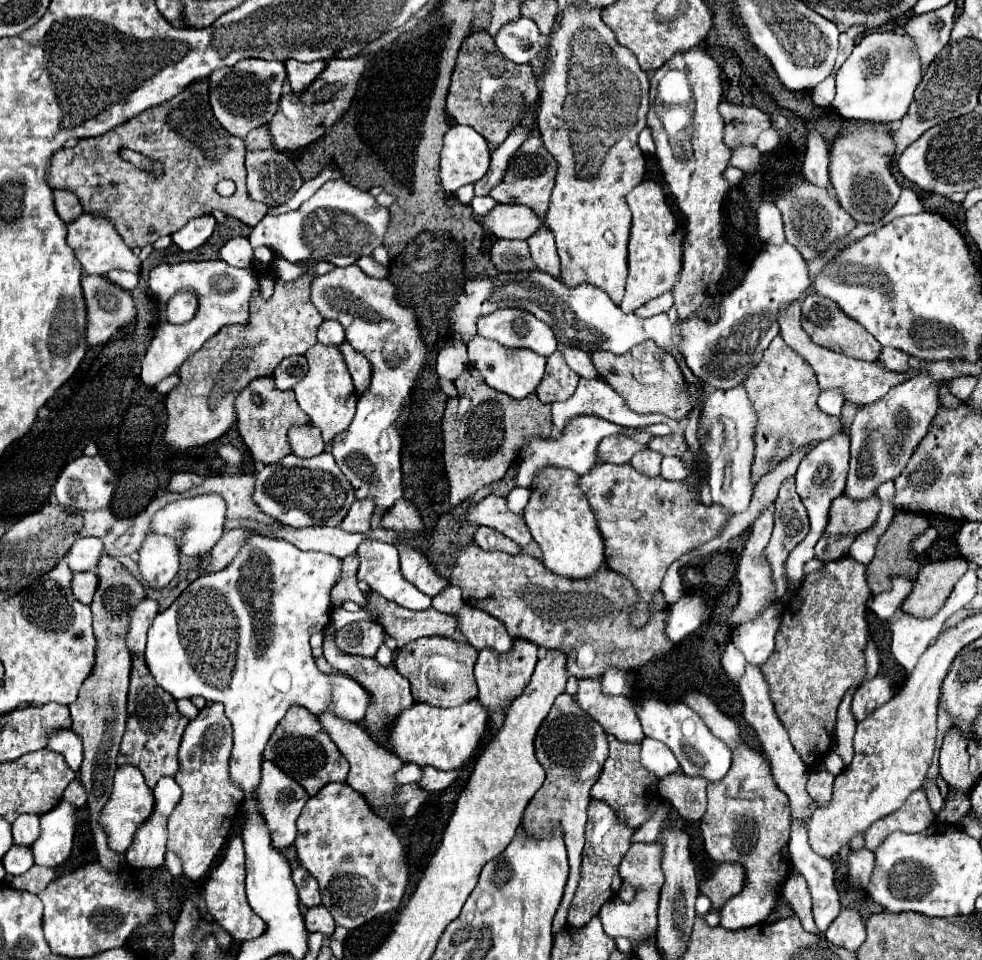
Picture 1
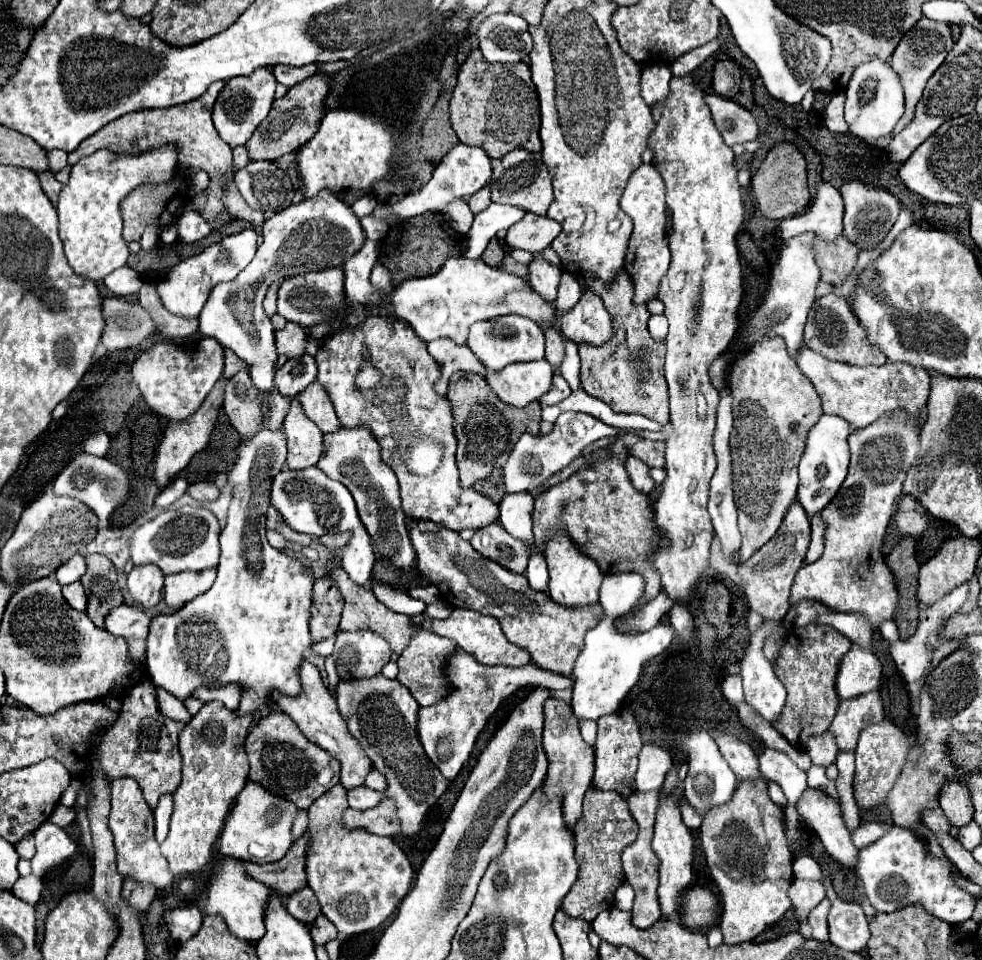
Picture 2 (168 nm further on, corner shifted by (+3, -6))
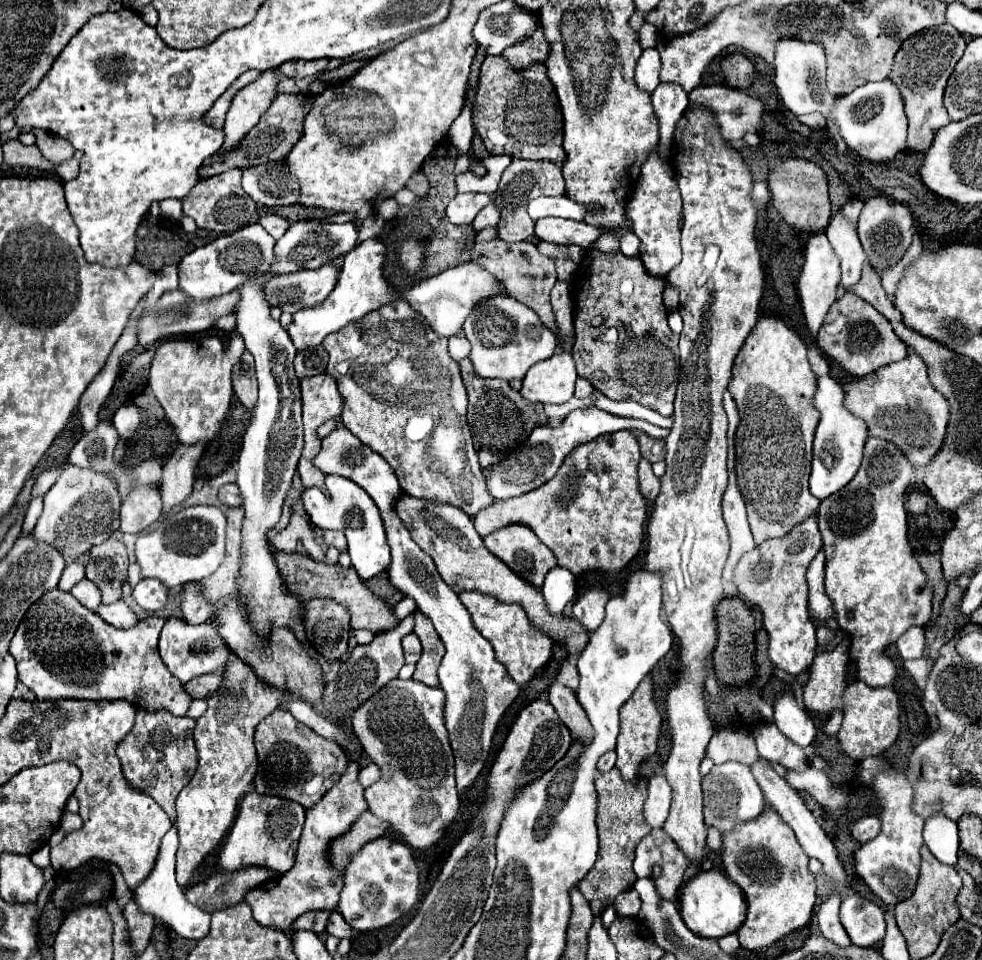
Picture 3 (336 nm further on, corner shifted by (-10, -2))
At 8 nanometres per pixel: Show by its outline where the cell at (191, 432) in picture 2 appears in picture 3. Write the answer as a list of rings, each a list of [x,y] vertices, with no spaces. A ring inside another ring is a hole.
[[[179,445],[173,457],[163,467],[163,515],[167,515],[173,507],[181,505],[193,493],[193,469],[203,453],[203,447],[183,447]]]

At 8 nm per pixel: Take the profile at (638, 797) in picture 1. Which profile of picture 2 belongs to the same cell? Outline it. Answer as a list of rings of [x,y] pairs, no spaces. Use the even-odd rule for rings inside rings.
[[[618,711],[598,719],[598,737],[596,737],[596,771],[594,787],[602,791],[616,791],[622,799],[628,799],[634,793],[634,775],[638,765],[638,751],[642,747],[638,723],[630,711]]]

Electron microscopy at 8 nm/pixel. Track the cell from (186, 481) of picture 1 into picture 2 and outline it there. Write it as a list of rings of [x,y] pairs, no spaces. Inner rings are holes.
[[[200,481],[200,483],[192,483],[192,485],[188,487],[188,495],[194,497],[196,501],[200,501],[200,503],[206,503],[206,501],[214,501],[214,499],[218,499],[220,489],[218,489],[214,483]]]

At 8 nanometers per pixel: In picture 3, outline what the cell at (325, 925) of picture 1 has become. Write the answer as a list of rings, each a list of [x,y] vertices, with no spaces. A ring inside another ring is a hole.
[[[333,911],[329,915],[329,921],[327,921],[327,933],[329,935],[335,935],[335,937],[351,937],[353,933],[353,927],[343,919],[343,915],[339,911]]]

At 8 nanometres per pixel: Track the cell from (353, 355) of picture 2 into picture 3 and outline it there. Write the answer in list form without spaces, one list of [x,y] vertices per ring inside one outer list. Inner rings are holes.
[[[395,297],[377,311],[367,313],[363,319],[347,323],[347,327],[327,335],[323,347],[329,353],[327,373],[335,377],[345,399],[345,427],[393,467],[405,493],[451,503],[471,517],[493,503],[483,487],[483,471],[465,419],[467,391],[461,381],[459,363],[449,355],[447,339],[437,335],[419,311],[405,299]]]

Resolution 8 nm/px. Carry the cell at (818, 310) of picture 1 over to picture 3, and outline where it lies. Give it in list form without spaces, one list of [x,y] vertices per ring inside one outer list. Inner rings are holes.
[[[851,291],[830,307],[817,335],[817,345],[853,377],[865,377],[875,373],[879,367],[887,367],[907,357],[907,345],[893,333],[891,323]]]

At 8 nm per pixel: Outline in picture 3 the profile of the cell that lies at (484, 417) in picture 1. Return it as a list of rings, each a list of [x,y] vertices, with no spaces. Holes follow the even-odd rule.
[[[461,359],[461,377],[469,395],[469,407],[467,407],[467,421],[473,435],[473,443],[477,447],[479,463],[483,469],[499,463],[499,459],[511,455],[515,449],[519,449],[531,431],[539,425],[547,425],[547,417],[543,413],[541,403],[529,403],[521,397],[521,393],[513,391],[507,381],[501,379],[479,379],[475,375],[475,369],[471,367],[469,359]]]

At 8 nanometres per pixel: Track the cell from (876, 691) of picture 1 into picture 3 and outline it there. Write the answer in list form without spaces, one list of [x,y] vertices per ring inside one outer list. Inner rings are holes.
[[[853,681],[843,691],[843,723],[837,733],[841,749],[855,761],[881,755],[891,747],[899,733],[899,697],[893,687],[869,687],[863,681]]]

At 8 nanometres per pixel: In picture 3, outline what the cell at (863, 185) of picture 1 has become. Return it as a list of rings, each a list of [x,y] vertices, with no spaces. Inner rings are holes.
[[[885,195],[871,197],[865,201],[857,229],[859,229],[859,239],[869,257],[871,267],[877,273],[881,273],[881,271],[893,267],[909,249],[909,245],[913,241],[913,215],[907,205],[895,203]]]

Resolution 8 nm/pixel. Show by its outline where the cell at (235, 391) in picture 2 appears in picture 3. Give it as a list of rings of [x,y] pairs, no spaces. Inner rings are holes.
[[[245,351],[239,363],[233,367],[233,391],[239,397],[239,401],[249,411],[253,411],[257,399],[257,379],[253,371],[253,355],[249,351]]]

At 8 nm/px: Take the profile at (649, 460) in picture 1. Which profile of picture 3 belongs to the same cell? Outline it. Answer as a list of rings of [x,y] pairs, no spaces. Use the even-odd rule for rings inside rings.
[[[645,459],[639,461],[639,487],[647,501],[653,501],[659,495],[659,479],[655,477],[651,463],[647,463]]]

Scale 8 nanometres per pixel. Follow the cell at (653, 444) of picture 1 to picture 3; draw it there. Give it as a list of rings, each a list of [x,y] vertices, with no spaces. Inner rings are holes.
[[[639,433],[637,441],[639,441],[639,447],[641,447],[641,457],[647,459],[649,463],[665,459],[665,441],[651,439],[649,435],[643,435],[643,433]]]

